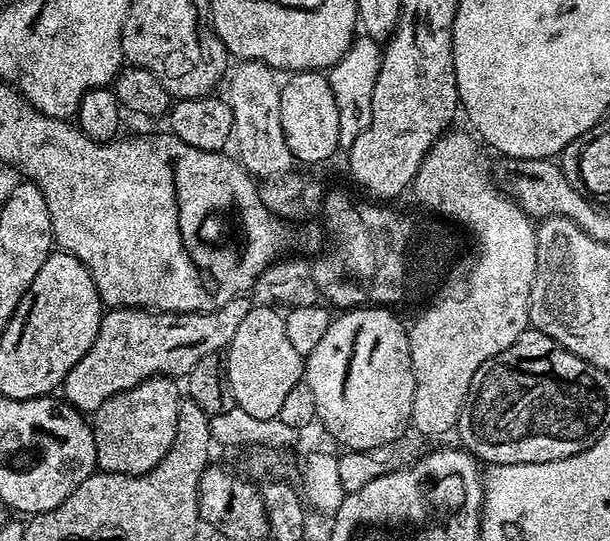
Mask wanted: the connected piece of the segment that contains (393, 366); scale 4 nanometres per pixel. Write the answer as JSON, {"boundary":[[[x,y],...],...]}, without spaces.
{"boundary":[[[358,308],[349,309],[347,312],[341,313],[339,316],[333,317],[332,323],[328,325],[326,328],[326,336],[322,336],[322,340],[318,340],[318,348],[314,348],[314,352],[310,352],[306,355],[306,361],[304,364],[304,377],[303,381],[306,381],[310,384],[310,392],[314,392],[314,404],[316,405],[316,416],[319,422],[319,425],[324,425],[326,429],[329,430],[330,433],[333,434],[334,437],[337,438],[338,441],[344,445],[344,448],[347,448],[352,452],[380,452],[376,450],[380,450],[383,446],[388,446],[391,442],[396,442],[400,437],[404,434],[404,429],[409,429],[410,423],[412,421],[412,405],[414,404],[414,372],[412,371],[412,357],[410,356],[410,344],[408,343],[408,330],[406,326],[403,326],[402,323],[399,322],[398,319],[395,318],[394,315],[391,314],[391,309],[382,308],[386,310],[358,310]]]}

